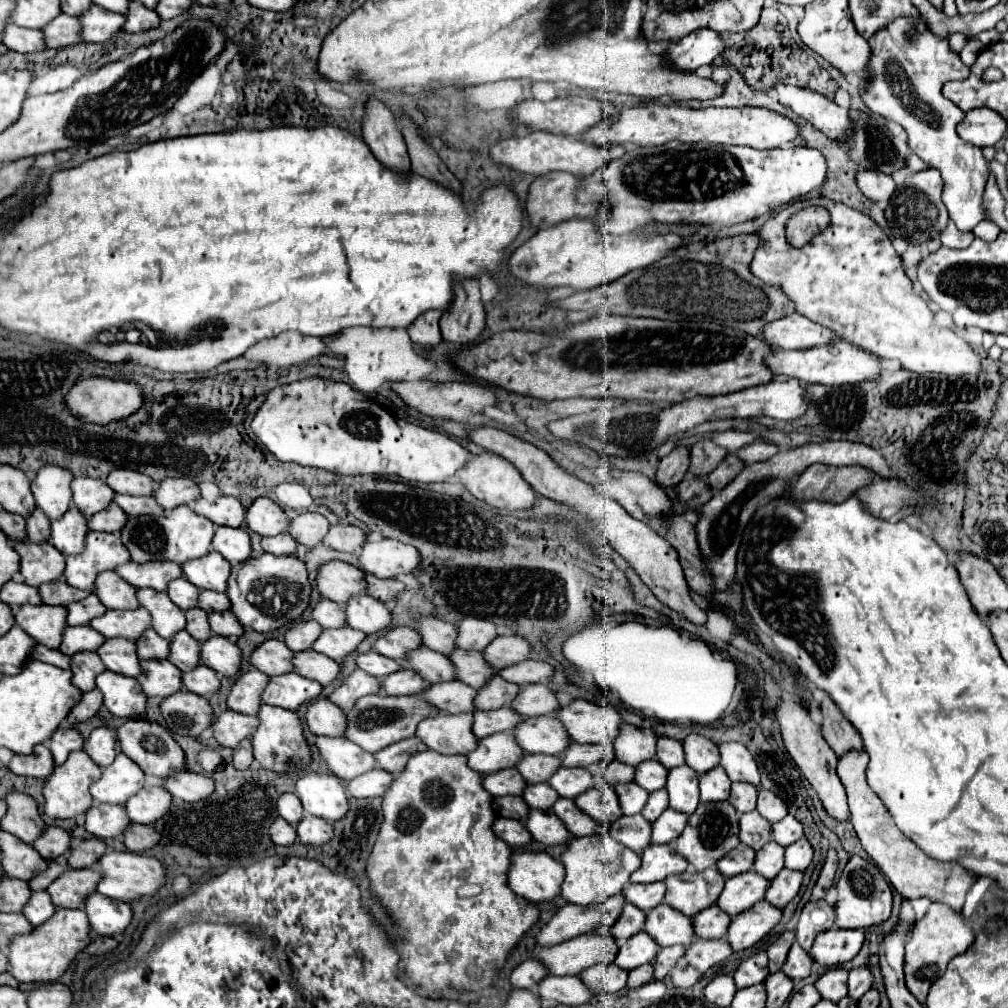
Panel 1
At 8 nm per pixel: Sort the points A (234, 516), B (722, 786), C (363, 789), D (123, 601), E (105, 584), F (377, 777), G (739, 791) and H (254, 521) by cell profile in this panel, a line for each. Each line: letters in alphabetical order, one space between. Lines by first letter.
A
B
C F
D E
G
H

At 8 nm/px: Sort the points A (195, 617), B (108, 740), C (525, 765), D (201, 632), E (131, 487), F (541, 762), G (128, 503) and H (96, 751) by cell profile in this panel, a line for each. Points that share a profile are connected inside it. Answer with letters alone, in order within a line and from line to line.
A D
B H
C F
E
G

